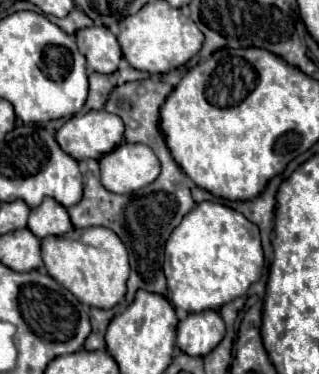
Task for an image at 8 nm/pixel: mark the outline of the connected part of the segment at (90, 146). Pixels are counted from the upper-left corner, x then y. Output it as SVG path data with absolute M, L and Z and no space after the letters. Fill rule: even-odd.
M105 110L77 114L57 130L57 142L75 160L99 160L123 142L123 120Z

